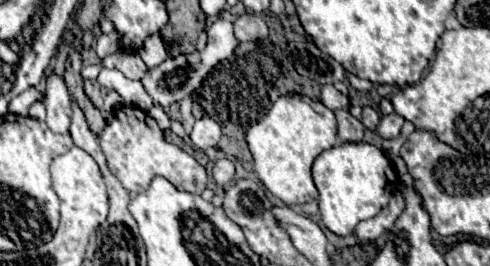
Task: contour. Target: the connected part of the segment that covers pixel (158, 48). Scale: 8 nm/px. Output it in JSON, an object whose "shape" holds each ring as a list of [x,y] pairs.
{"shape":[[[156,34],[156,36],[148,38],[148,40],[144,40],[144,44],[140,46],[138,54],[142,56],[142,60],[144,60],[144,64],[148,68],[154,68],[154,66],[158,66],[160,62],[166,60],[166,54],[168,52],[166,52],[166,44],[164,44],[162,36]]]}

